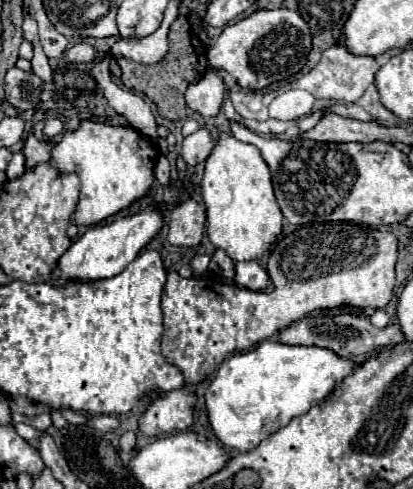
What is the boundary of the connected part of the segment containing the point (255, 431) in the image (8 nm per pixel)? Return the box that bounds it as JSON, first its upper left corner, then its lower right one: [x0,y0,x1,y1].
[205,341,355,453]

